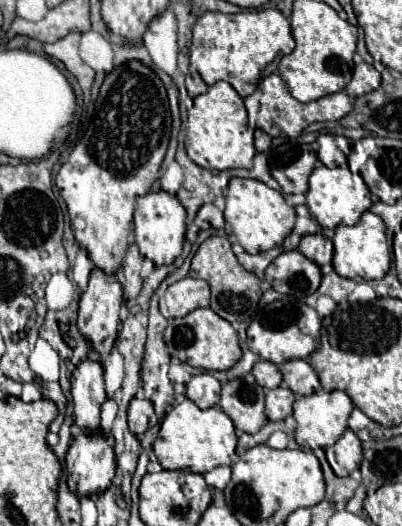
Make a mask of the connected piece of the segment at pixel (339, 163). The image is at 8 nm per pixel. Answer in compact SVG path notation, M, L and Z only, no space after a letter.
M320 134L318 136L317 157L318 165L326 165L328 169L334 167L348 167L347 156L351 151L351 144L344 136Z

